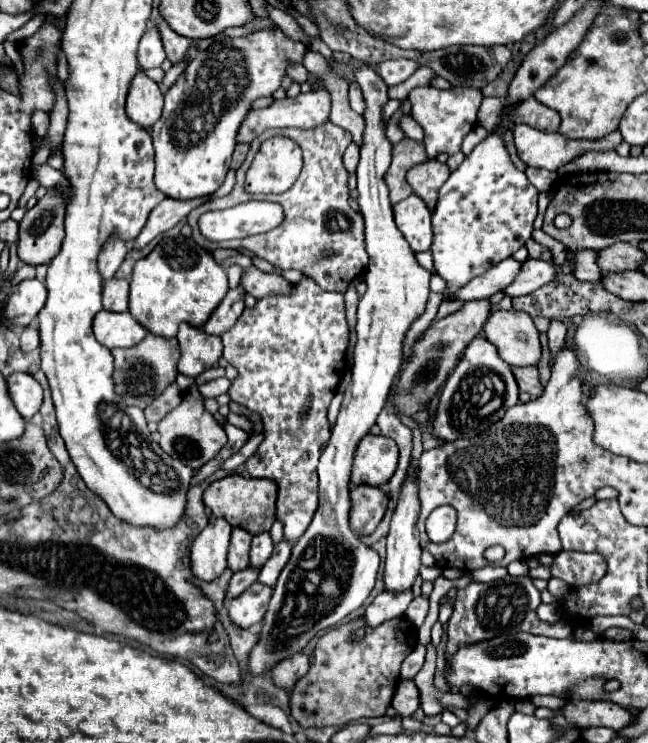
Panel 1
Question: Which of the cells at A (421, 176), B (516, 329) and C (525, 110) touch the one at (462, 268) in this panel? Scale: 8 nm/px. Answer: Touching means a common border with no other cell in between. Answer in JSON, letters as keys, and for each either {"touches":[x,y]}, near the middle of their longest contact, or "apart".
{"A":{"touches":[439,190]},"B":"apart","C":{"touches":[511,117]}}

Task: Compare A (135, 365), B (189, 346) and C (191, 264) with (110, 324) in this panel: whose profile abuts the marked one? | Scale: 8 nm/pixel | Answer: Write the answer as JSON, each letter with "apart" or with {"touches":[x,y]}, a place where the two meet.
{"A":{"touches":[131,346]},"B":"apart","C":{"touches":[138,321]}}

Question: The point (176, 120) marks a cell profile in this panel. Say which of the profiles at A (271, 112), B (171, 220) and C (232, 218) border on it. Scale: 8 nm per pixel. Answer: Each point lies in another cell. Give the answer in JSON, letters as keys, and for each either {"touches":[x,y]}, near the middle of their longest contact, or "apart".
{"A":{"touches":[240,125]},"B":{"touches":[188,199]},"C":"apart"}

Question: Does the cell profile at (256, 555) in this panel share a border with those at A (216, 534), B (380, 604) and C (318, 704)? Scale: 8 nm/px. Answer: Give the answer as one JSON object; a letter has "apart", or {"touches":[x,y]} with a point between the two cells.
{"A":"apart","B":"apart","C":"apart"}

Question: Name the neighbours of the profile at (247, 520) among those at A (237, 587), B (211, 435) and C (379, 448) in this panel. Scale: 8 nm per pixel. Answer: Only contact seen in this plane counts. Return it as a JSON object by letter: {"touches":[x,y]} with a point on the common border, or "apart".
{"A":"apart","B":"apart","C":"apart"}

